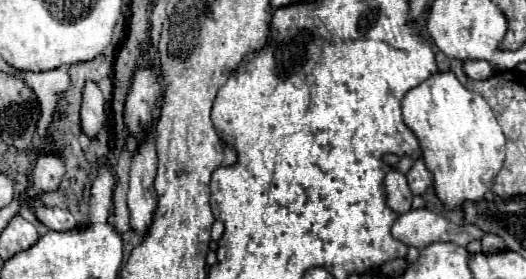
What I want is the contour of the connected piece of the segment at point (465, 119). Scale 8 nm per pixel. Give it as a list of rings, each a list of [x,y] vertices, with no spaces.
[[[438,71],[406,91],[402,115],[406,127],[418,137],[422,158],[434,175],[440,201],[480,201],[492,187],[492,179],[498,175],[506,155],[504,129],[484,97],[466,89],[452,71]]]

